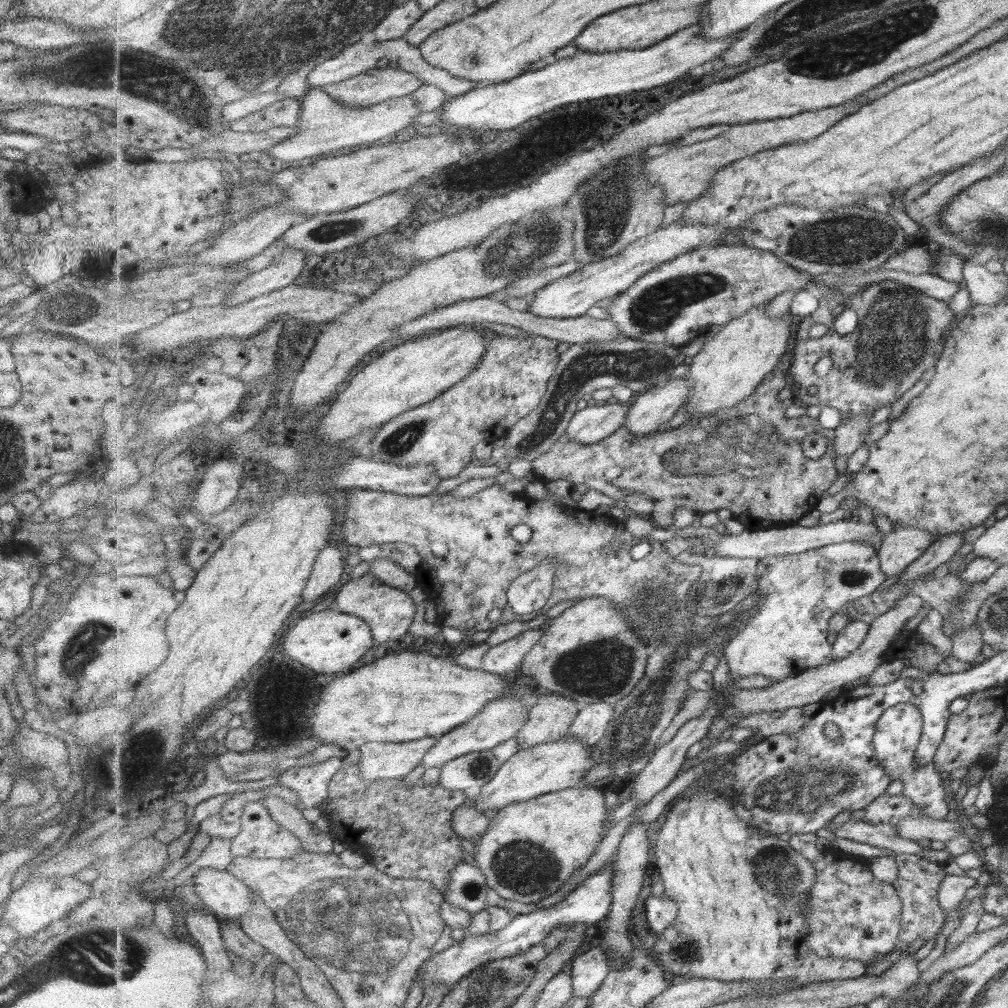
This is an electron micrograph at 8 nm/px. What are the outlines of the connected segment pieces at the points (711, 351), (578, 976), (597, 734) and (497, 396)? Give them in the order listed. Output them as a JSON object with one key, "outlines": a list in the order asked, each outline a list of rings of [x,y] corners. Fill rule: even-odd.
{"outlines":[[[[768,303],[751,308],[746,312],[747,316],[731,320],[731,324],[722,327],[717,334],[706,340],[702,349],[693,357],[687,374],[687,378],[693,382],[693,388],[690,398],[684,403],[684,409],[691,413],[686,422],[734,407],[751,396],[781,362],[781,356],[789,350],[793,318],[785,316],[771,320],[766,308]]],[[[606,946],[589,949],[575,957],[569,964],[575,997],[593,997],[608,977],[610,964],[606,956]]],[[[608,702],[585,704],[571,725],[569,737],[577,737],[585,744],[596,747],[605,736],[614,717],[614,705]]],[[[535,335],[518,339],[512,336],[497,336],[490,341],[482,363],[462,382],[448,388],[430,403],[422,404],[411,411],[403,412],[397,418],[386,422],[369,442],[375,460],[400,465],[427,463],[442,479],[453,478],[463,472],[473,460],[473,448],[477,442],[488,440],[492,435],[505,437],[524,416],[530,415],[546,395],[551,377],[562,359],[563,345],[549,337]]]]}

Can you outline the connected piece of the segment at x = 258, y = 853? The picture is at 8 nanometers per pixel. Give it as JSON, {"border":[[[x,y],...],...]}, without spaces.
{"border":[[[255,800],[245,807],[240,818],[240,826],[241,832],[232,841],[232,854],[235,857],[295,858],[304,850],[299,837],[288,828],[281,826],[262,801]]]}

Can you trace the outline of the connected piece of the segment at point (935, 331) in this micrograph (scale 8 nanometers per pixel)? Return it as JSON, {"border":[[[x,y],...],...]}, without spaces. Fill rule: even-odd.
{"border":[[[882,280],[860,290],[849,298],[849,309],[858,316],[857,327],[852,333],[839,335],[839,338],[831,338],[831,340],[809,338],[809,330],[815,324],[823,324],[827,328],[826,335],[837,336],[837,332],[833,330],[833,310],[842,306],[846,300],[844,292],[834,290],[832,294],[823,295],[817,312],[803,318],[796,332],[794,361],[789,367],[798,390],[794,400],[805,406],[817,405],[836,408],[841,414],[841,423],[846,423],[862,414],[873,413],[878,408],[899,400],[903,396],[903,392],[909,390],[920,379],[919,376],[923,378],[923,372],[931,372],[931,366],[939,358],[944,338],[950,331],[948,326],[955,318],[955,313],[950,310],[947,302],[937,300],[935,297],[923,296],[921,292],[917,292],[910,286],[903,286],[900,282]],[[823,356],[832,358],[833,368],[827,375],[821,377],[815,372],[815,364]]]}

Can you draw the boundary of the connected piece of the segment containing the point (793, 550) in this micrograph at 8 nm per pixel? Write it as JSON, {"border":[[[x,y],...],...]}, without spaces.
{"border":[[[846,517],[837,522],[831,522],[822,526],[807,526],[791,525],[788,527],[774,527],[773,529],[759,529],[755,531],[745,530],[741,534],[731,534],[720,540],[704,541],[702,546],[709,548],[713,547],[715,555],[721,557],[733,558],[755,558],[761,561],[767,557],[801,554],[812,549],[822,548],[829,544],[859,541],[868,543],[873,546],[878,552],[882,548],[884,536],[879,532],[879,528],[875,524],[863,524],[855,518]]]}

